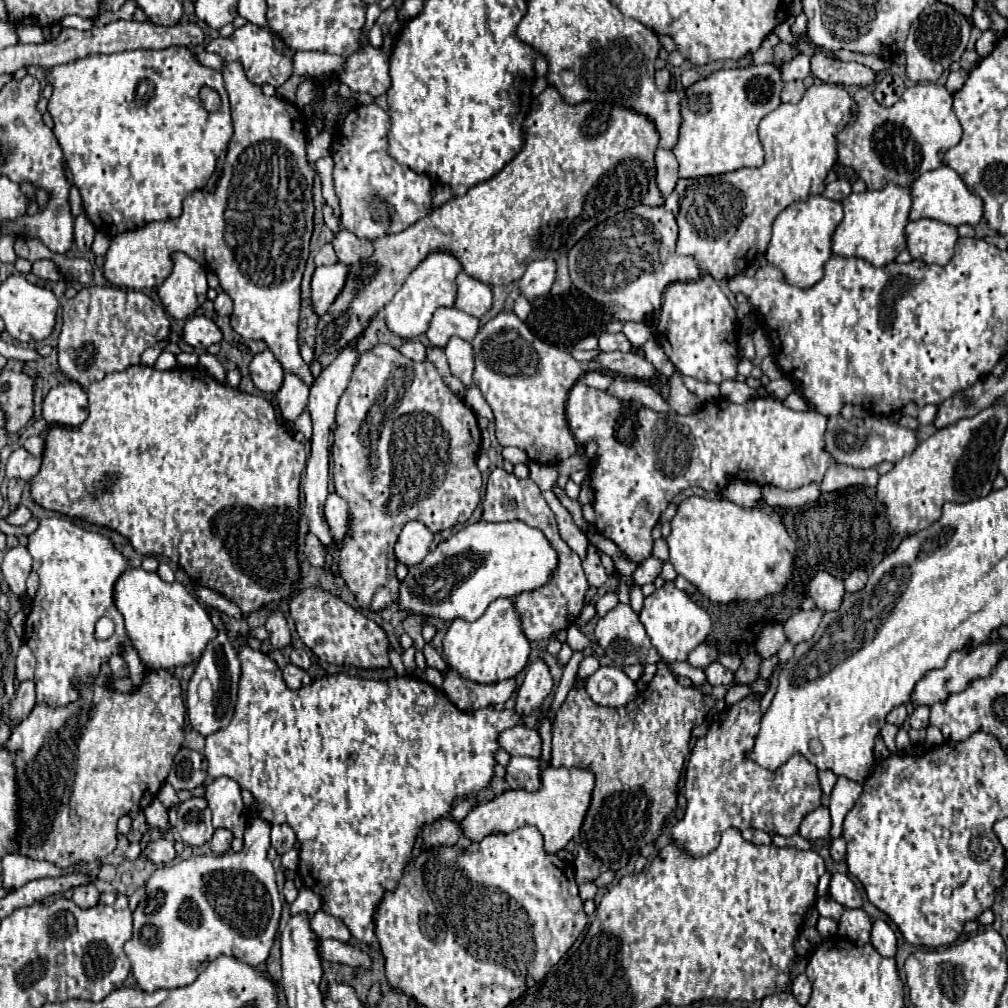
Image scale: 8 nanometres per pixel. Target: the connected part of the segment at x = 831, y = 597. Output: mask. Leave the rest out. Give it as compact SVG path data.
M820 572L806 588L820 610L828 612L828 610L840 608L842 598L844 598L844 582L840 578L834 578L826 572Z

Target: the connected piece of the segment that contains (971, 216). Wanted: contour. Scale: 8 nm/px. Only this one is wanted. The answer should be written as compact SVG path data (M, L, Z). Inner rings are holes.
M940 166L932 172L922 174L920 178L916 178L916 182L912 182L910 186L910 194L912 194L912 208L910 208L910 220L920 220L920 218L934 218L952 226L960 226L960 224L978 224L982 220L982 202L980 198L976 198L976 194L972 194L964 182L958 178L958 174L948 168L948 166Z

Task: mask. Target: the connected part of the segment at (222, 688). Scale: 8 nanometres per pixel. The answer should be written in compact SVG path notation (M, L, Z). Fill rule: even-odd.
M220 630L220 634L206 646L202 658L196 664L196 672L194 672L192 680L190 680L190 686L188 686L188 700L186 700L188 718L190 718L192 726L194 726L194 730L200 732L204 738L230 724L232 714L234 714L236 696L238 696L238 680L240 680L240 662L238 662L236 648L228 640L226 632ZM202 680L208 680L212 684L212 688L214 688L214 700L210 704L200 702L200 698L198 698L198 684Z

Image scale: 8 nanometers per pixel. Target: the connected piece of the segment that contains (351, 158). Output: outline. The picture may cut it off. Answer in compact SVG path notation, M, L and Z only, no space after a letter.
M360 104L348 112L342 122L340 132L334 136L334 188L336 196L340 198L342 208L342 222L346 230L354 232L358 238L380 238L384 234L396 234L424 218L432 208L434 198L434 180L428 174L418 174L412 168L396 162L388 154L388 128L390 128L390 114L382 110L378 104Z

